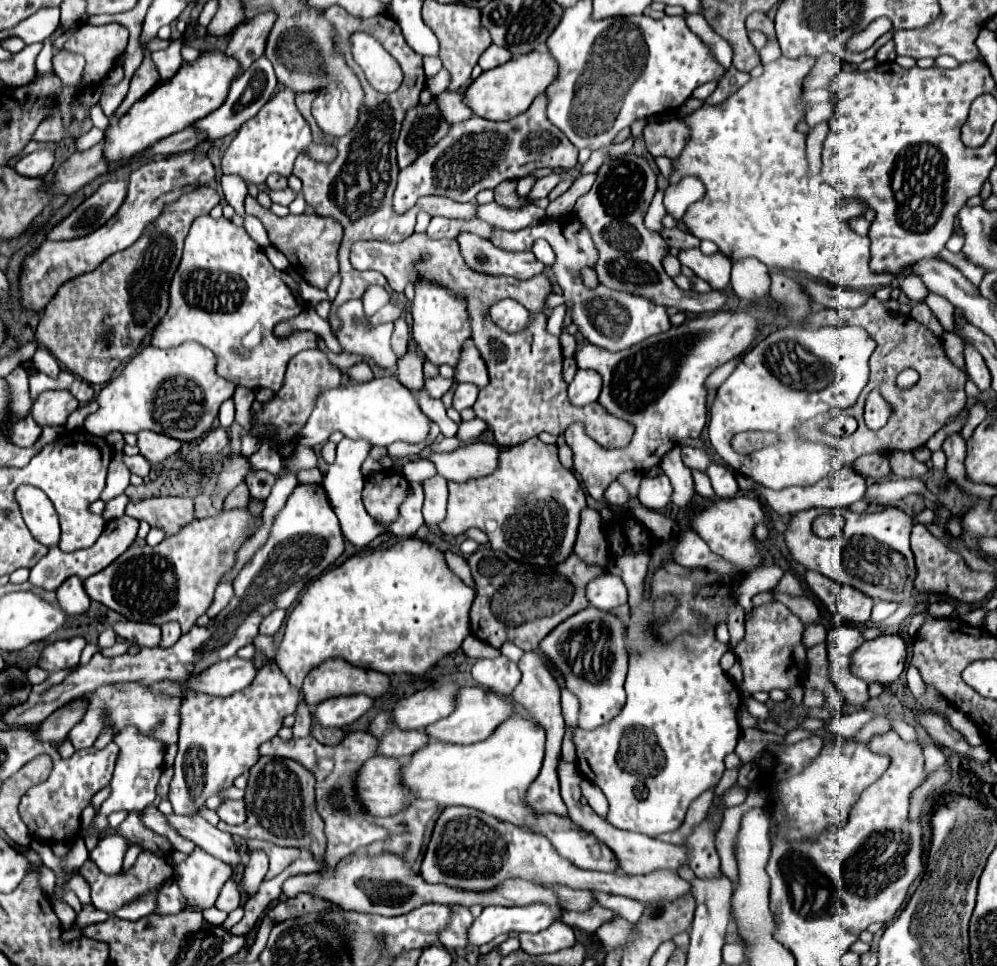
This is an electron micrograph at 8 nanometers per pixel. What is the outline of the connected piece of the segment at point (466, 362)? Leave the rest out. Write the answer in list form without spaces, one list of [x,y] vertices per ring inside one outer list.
[[[467,341],[463,345],[463,351],[461,351],[461,357],[459,357],[459,363],[457,363],[457,381],[463,383],[475,383],[477,387],[485,387],[487,381],[489,381],[489,375],[487,375],[487,367],[477,351],[477,347]]]

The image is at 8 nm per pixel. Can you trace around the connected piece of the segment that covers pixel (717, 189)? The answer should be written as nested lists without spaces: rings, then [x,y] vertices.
[[[781,55],[765,65],[761,77],[739,87],[739,91],[727,97],[721,105],[703,103],[685,117],[677,113],[673,115],[689,127],[689,139],[681,155],[671,159],[673,171],[669,175],[669,185],[679,183],[679,179],[685,175],[699,177],[699,181],[705,185],[703,199],[689,205],[681,221],[697,239],[717,243],[719,253],[731,263],[755,257],[767,267],[797,271],[839,287],[874,291],[890,286],[893,283],[891,275],[875,275],[869,269],[869,239],[857,235],[849,223],[839,217],[837,203],[842,198],[841,193],[825,183],[820,184],[821,171],[817,175],[809,171],[807,155],[805,157],[805,133],[799,133],[795,127],[805,119],[805,103],[801,113],[799,101],[805,91],[803,79],[809,75],[811,65],[815,65],[815,59],[811,57],[787,59]]]

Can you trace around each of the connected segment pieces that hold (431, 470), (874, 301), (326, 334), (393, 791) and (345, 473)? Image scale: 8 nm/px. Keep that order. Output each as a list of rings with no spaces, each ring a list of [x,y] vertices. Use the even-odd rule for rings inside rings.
[[[429,460],[407,463],[403,466],[402,473],[408,481],[413,482],[423,482],[437,475],[435,466]]]
[[[871,297],[859,309],[823,309],[823,311],[817,311],[807,323],[809,323],[809,327],[813,327],[815,323],[833,323],[833,321],[859,321],[859,325],[863,329],[867,329],[867,333],[877,343],[877,349],[873,351],[873,355],[869,359],[869,367],[871,367],[869,383],[861,391],[857,403],[845,411],[857,419],[857,423],[859,423],[857,431],[849,436],[841,437],[841,439],[835,439],[834,436],[823,431],[822,427],[830,420],[833,409],[835,412],[835,407],[831,407],[825,413],[819,413],[811,419],[803,419],[799,429],[797,429],[798,435],[807,443],[821,443],[821,445],[837,449],[837,455],[833,457],[833,473],[839,471],[843,465],[851,465],[863,453],[915,451],[917,447],[923,447],[929,441],[929,437],[933,437],[933,433],[937,433],[947,423],[949,417],[955,417],[965,409],[965,405],[967,405],[965,389],[963,389],[965,387],[965,373],[949,361],[949,357],[945,355],[941,339],[935,337],[927,327],[917,323],[913,317],[903,315],[903,313],[891,313],[883,307],[883,303],[877,297]],[[905,367],[911,367],[921,375],[917,385],[911,389],[899,389],[895,385],[895,377]],[[873,389],[879,389],[883,399],[893,405],[893,417],[879,431],[871,431],[863,423],[863,405],[865,405],[869,391],[873,391]]]
[[[307,307],[305,311],[301,311],[295,319],[285,319],[283,323],[279,323],[279,327],[275,327],[275,335],[283,337],[283,335],[291,335],[291,331],[313,331],[317,335],[323,337],[328,349],[335,354],[344,353],[339,342],[331,333],[331,327],[327,323],[327,319],[321,319],[313,307]]]
[[[375,755],[363,763],[359,779],[355,779],[355,791],[359,791],[359,803],[371,811],[371,817],[395,815],[405,807],[409,793],[401,787],[397,759]]]
[[[343,439],[339,445],[337,445],[337,459],[333,465],[329,465],[329,471],[323,479],[323,487],[329,495],[329,501],[333,505],[333,511],[335,515],[339,517],[339,523],[341,523],[341,531],[345,535],[345,539],[349,543],[353,543],[355,547],[367,547],[379,533],[381,533],[381,525],[371,519],[361,503],[361,491],[363,491],[363,475],[361,475],[361,465],[363,461],[367,459],[369,455],[369,449],[371,445],[363,439]]]

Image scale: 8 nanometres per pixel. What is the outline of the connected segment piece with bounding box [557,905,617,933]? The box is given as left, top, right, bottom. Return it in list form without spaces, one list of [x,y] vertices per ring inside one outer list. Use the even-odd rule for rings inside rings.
[[[595,905],[595,907],[591,907],[591,911],[577,913],[577,915],[573,915],[573,913],[569,913],[569,911],[559,911],[559,919],[557,919],[557,921],[563,921],[563,923],[567,923],[569,927],[579,929],[586,933],[595,933],[597,927],[599,927],[603,921],[609,921],[609,919],[613,919],[613,917],[617,917],[617,915],[615,915],[611,909],[603,909],[603,907]]]

